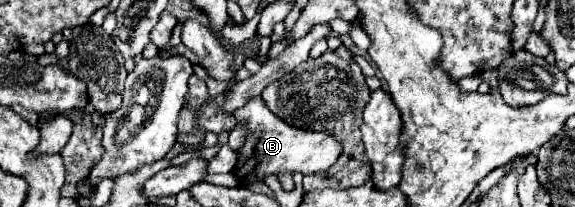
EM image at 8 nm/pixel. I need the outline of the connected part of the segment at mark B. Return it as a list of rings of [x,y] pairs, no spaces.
[[[260,96],[250,98],[238,112],[234,112],[234,118],[240,126],[244,126],[246,140],[244,146],[238,150],[238,164],[232,170],[234,178],[240,184],[264,184],[264,178],[268,174],[312,174],[312,172],[326,172],[340,156],[342,146],[332,138],[324,136],[322,132],[304,132],[298,128],[288,126],[278,116],[274,116],[264,100]]]

